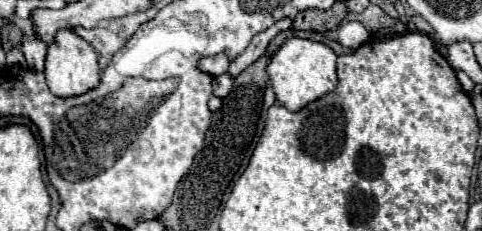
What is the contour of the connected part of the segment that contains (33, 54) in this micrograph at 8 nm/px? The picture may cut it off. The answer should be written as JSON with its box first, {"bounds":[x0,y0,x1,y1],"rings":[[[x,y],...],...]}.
{"bounds":[21,37,47,71],"rings":[[[27,37],[21,45],[21,51],[25,55],[25,61],[27,61],[27,67],[33,69],[33,71],[43,71],[43,65],[45,65],[45,53],[47,53],[47,45],[41,43],[41,39],[37,37]]]}

